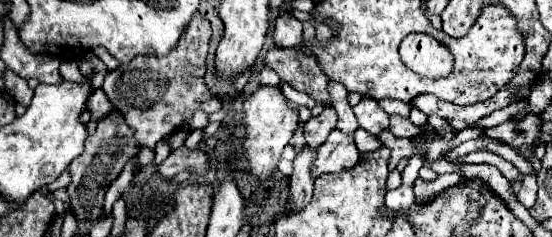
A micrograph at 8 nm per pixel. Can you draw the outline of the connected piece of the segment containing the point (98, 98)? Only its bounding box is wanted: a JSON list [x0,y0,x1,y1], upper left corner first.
[87,89,113,135]

